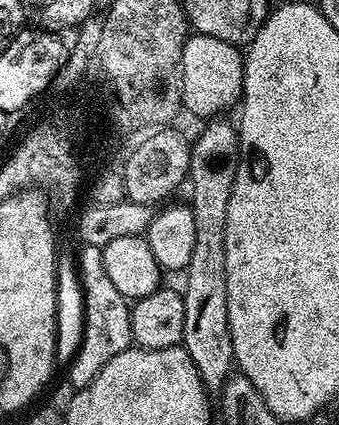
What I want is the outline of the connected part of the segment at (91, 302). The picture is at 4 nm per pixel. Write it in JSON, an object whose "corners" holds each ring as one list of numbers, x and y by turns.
{"corners":[[86,245,79,253,79,272,82,295,85,301,85,330,82,333,81,346,74,354,73,360,68,363,69,377,68,384,74,390,87,387,123,351,127,351,133,345,131,335,131,315,129,314,131,305,123,295,119,295,115,283,107,276,107,270,103,267,102,246]]}

